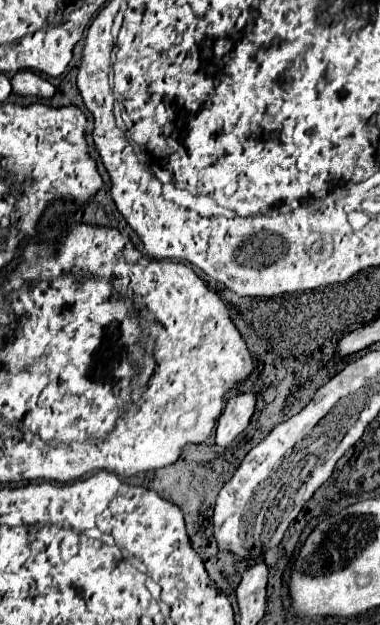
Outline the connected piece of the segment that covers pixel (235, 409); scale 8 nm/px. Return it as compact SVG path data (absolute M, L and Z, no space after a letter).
M251 393L229 397L221 417L217 419L217 429L215 429L217 445L227 449L231 441L245 431L253 413L255 413L255 397Z

